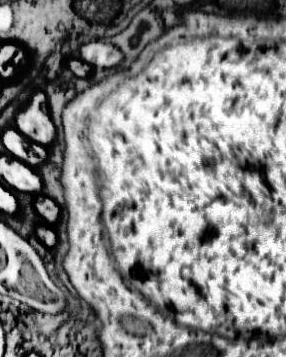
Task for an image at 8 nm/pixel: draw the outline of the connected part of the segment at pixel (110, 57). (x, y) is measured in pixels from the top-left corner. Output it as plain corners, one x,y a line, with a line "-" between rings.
103,41
81,43
79,57
93,69
109,69
109,67
115,67
121,63
121,51
115,45
103,43

